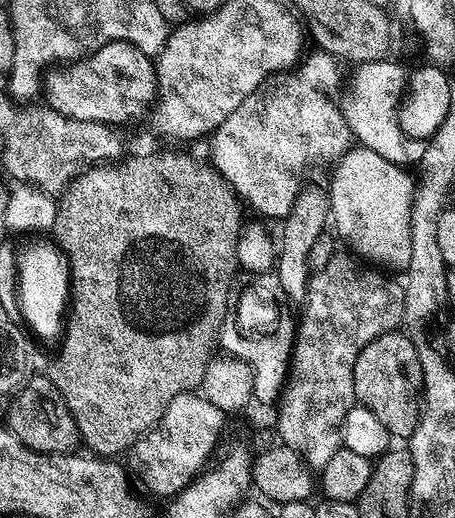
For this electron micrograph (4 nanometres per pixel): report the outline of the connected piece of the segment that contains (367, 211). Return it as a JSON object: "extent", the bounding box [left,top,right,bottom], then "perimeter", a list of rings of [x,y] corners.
{"extent":[327,145,418,271],"perimeter":[[[356,145],[332,173],[332,191],[327,192],[327,197],[335,234],[343,242],[345,239],[363,262],[384,271],[406,271],[411,258],[410,213],[418,188],[417,180],[412,180],[413,172],[386,161],[368,147]]]}

